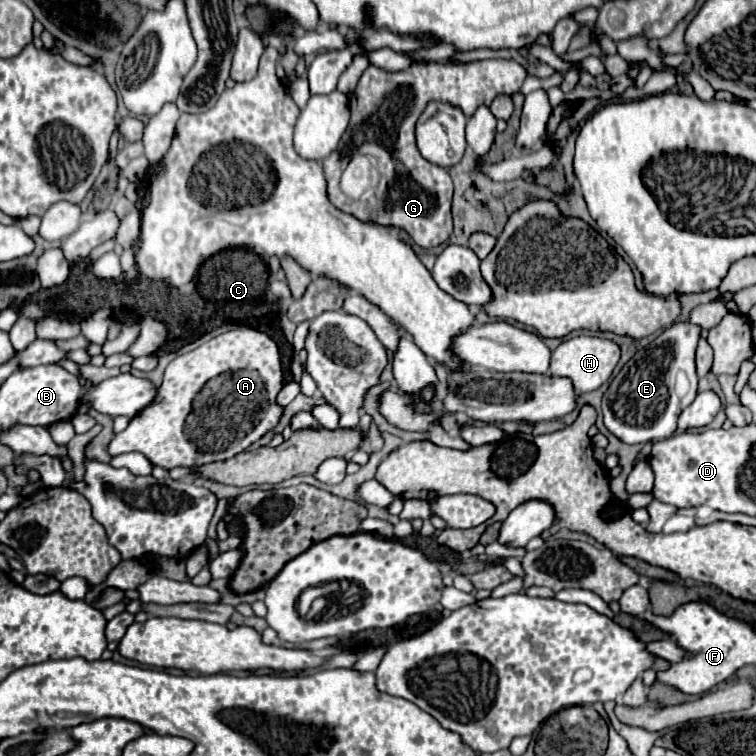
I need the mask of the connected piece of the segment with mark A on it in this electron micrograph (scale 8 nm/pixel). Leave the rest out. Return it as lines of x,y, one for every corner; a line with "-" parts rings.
227,324
226,329
221,334
205,341
194,350
184,353
184,347
182,348
183,353
178,358
174,358
164,372
164,382
158,390
156,402
152,406
148,406
146,410
142,410
136,418
132,418
132,422
128,424
128,428
124,432
120,432
112,438
112,442
108,446
110,456
120,456
126,452
142,452
154,466
162,466
166,470
176,468
176,466
200,466
200,464
210,464
210,462
218,462
218,460
228,460
232,456
248,450
256,440
260,440
270,428
274,428
278,424
282,408
278,408
278,404
276,404
276,394
282,389
282,365
280,356
278,356
278,346
268,334
250,326
244,326
244,324

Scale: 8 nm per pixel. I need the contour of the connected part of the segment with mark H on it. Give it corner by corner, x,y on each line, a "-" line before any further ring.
574,336
574,338
562,342
552,352
548,374
570,378
572,386
574,386
574,392
584,394
584,392
598,390
610,378
618,360
620,360
620,348
614,342
604,340
604,338
594,338
594,336

